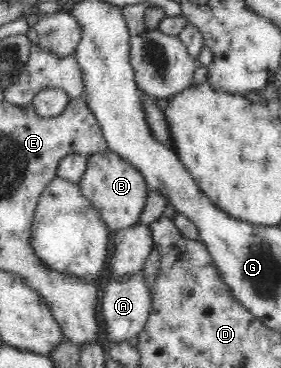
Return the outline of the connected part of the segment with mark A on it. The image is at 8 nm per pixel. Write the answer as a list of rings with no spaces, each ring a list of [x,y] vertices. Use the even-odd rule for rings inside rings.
[[[130,273],[118,279],[107,283],[102,295],[102,317],[106,321],[106,339],[108,343],[122,343],[130,337],[137,336],[146,325],[150,315],[152,297],[150,289],[141,277],[141,273]]]

